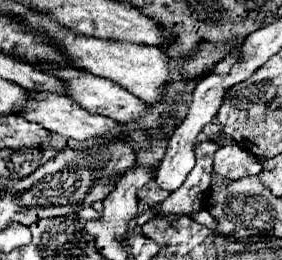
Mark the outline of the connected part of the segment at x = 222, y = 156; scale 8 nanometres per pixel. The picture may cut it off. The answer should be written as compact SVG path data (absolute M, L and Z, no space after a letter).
M225 144L219 148L215 156L215 172L229 178L229 180L239 180L245 176L257 176L261 172L259 160L245 152L245 148L237 144Z

